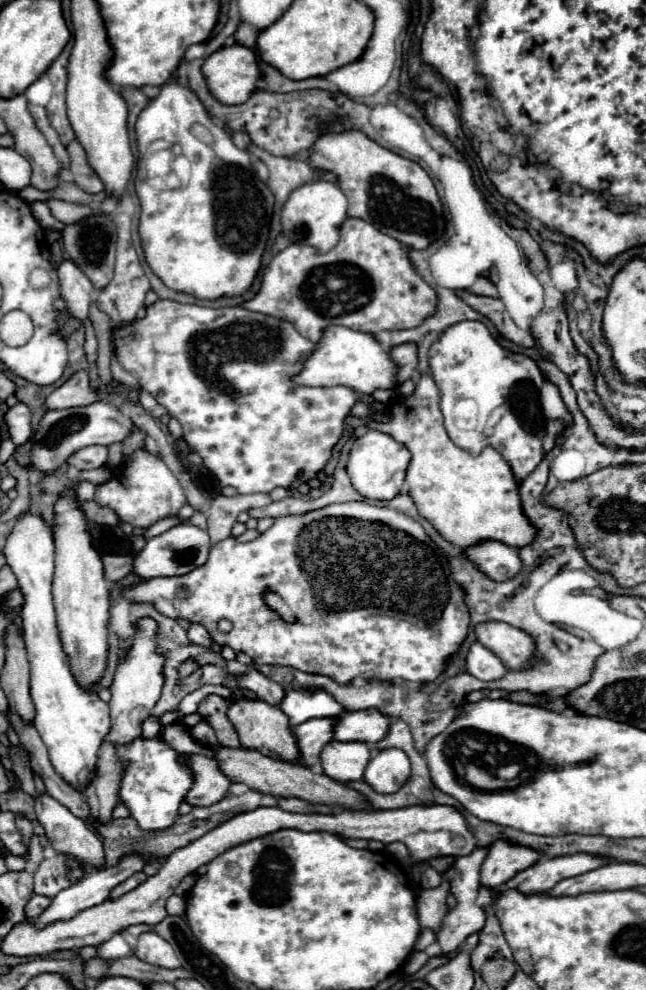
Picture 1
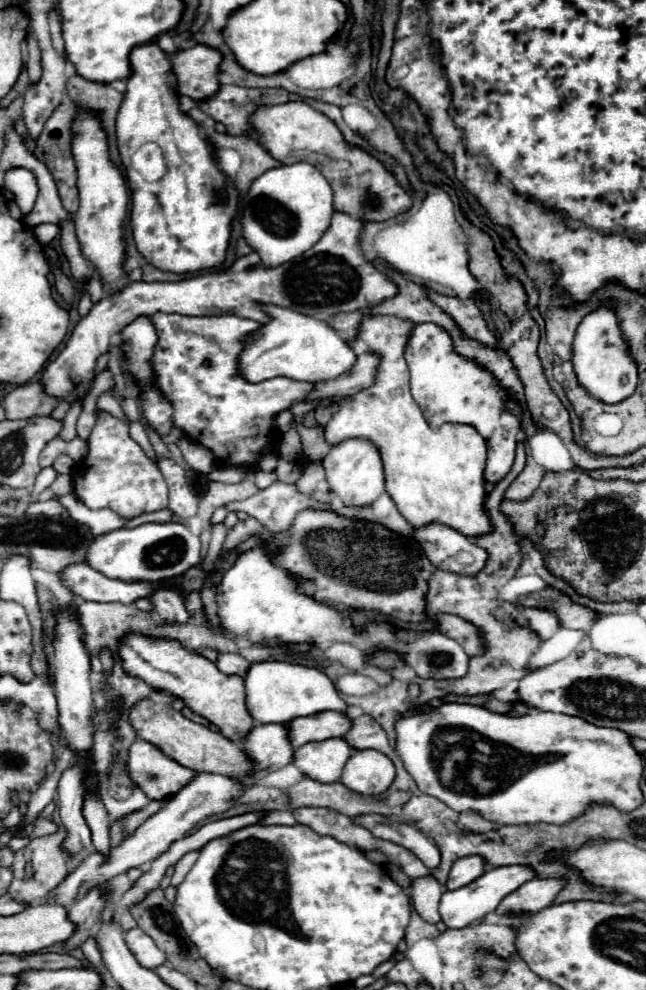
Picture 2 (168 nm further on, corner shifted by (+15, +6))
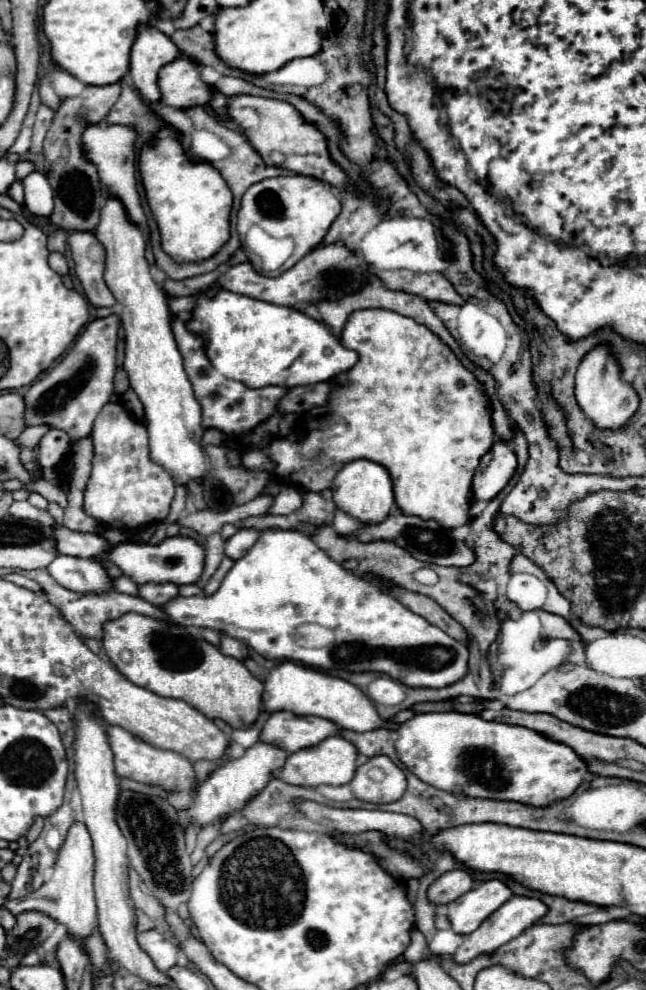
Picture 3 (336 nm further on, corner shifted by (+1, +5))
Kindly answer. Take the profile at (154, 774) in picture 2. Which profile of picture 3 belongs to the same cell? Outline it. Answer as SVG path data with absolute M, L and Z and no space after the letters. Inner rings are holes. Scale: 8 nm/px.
M108 727L108 735L110 735L110 747L114 753L114 765L116 765L116 773L120 777L128 777L134 779L138 783L146 783L146 785L158 785L162 789L168 791L168 803L176 809L186 809L192 803L192 793L194 793L194 783L196 783L196 773L194 773L194 765L192 761L188 761L186 757L180 757L174 751L162 751L156 747L150 747L148 743L144 743L142 739L136 739L132 733L128 733L122 727Z

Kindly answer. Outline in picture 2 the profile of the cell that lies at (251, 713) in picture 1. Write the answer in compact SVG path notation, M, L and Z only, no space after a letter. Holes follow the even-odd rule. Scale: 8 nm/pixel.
M128 634L128 638L124 638L118 646L118 658L126 674L144 680L148 686L168 694L170 698L182 700L184 706L218 726L218 730L232 742L242 742L252 730L252 716L248 714L244 702L244 678L236 674L222 674L214 662L198 652L186 650L180 642L170 638Z

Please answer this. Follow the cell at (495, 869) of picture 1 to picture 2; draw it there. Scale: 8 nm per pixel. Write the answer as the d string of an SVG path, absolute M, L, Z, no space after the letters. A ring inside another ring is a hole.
M466 856L454 862L448 880L446 880L446 890L456 890L462 888L466 884L470 884L472 880L476 880L482 872L484 872L484 860L480 856Z

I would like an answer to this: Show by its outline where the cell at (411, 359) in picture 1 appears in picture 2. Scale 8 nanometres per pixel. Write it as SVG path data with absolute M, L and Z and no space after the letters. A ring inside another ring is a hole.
M364 352L358 356L356 364L348 374L342 374L340 378L332 378L328 382L316 382L314 390L308 394L308 402L322 402L330 398L340 398L340 396L352 396L360 392L362 388L368 388L374 384L376 378L376 366L378 366L378 356Z

